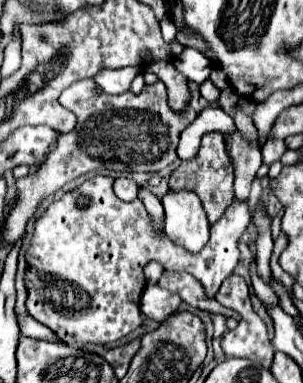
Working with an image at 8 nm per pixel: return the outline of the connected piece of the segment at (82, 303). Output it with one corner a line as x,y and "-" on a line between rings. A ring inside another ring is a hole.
95,176
87,182
83,182
79,188
67,192
61,200
53,202
35,222
35,232
31,246
25,254
27,270
25,270
25,290
27,290
27,312
37,322
45,324
55,332
55,336
77,350
85,350
87,344
99,344
107,346
121,338
125,338
129,332
139,328
143,324
140,299
146,287
147,281
143,268
155,260
161,262
165,270
173,272
189,272
193,274
207,290
209,296
215,296
215,290
219,290
221,282
229,278
239,262
239,236
249,226
249,206
247,202
235,200
223,216
211,226
211,238
205,244
205,248
199,254
191,254
183,250
181,246
173,244
165,232
157,232
151,224
151,216
145,210
141,200
123,202
113,192
113,180
109,176
-
77,196
89,196
91,204
87,208
77,208
-
59,280
69,282
71,286
59,286

